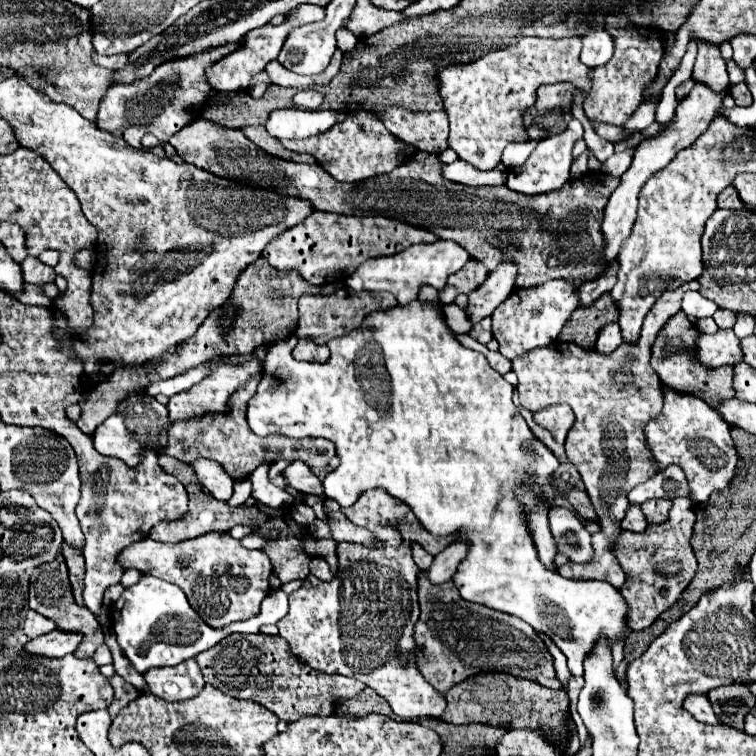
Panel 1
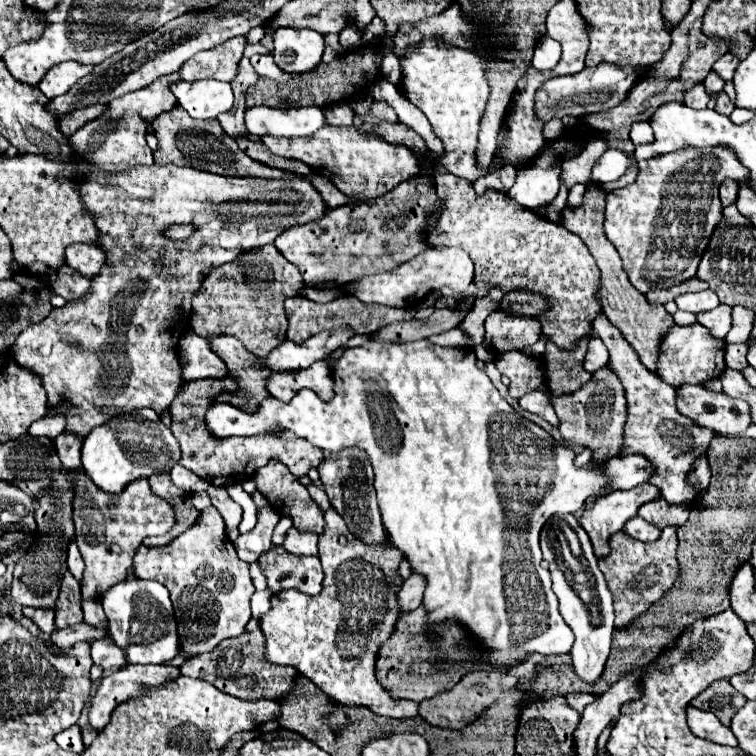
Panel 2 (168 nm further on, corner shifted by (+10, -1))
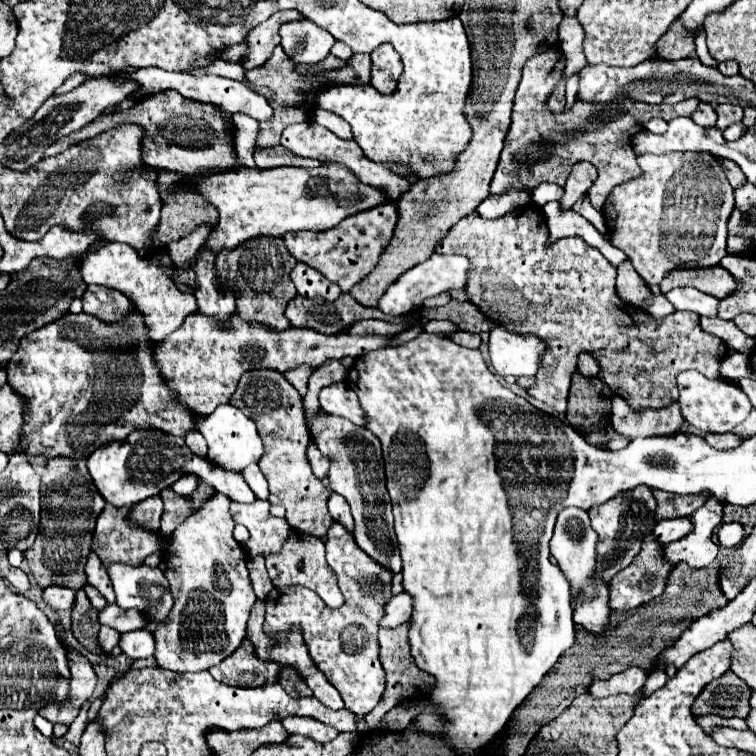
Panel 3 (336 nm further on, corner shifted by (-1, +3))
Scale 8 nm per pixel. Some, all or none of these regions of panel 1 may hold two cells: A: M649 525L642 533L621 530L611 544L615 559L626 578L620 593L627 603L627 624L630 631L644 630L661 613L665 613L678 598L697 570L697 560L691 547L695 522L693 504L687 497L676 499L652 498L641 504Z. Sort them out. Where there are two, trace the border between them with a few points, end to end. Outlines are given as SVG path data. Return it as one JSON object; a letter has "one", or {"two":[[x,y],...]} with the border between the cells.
{"A":{"two":[[673,500],[667,519],[663,522],[649,524]]}}

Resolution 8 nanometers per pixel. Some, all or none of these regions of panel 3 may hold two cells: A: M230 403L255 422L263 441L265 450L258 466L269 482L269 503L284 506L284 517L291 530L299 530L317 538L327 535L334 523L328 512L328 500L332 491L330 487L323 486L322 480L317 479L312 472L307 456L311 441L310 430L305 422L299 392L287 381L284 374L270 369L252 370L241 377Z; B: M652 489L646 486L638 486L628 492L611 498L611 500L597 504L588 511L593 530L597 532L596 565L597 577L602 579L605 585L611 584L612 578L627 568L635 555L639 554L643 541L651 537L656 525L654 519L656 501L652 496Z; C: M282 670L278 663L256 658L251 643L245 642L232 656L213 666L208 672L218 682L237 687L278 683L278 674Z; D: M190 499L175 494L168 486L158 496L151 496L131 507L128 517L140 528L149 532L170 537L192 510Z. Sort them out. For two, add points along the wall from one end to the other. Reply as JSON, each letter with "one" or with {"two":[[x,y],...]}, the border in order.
{"A":"one","B":"one","C":"one","D":{"two":[[160,495],[163,511],[159,521],[159,533]]}}

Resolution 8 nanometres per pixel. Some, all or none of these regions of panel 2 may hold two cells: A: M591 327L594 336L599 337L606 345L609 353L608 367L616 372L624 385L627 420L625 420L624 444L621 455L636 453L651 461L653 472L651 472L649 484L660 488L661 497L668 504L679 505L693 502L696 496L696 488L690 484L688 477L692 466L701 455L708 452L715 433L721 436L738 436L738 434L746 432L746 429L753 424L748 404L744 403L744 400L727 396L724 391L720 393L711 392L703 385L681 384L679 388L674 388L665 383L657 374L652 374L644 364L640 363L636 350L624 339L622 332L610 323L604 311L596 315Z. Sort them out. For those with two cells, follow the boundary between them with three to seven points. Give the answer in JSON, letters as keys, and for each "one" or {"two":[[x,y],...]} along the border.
{"A":{"two":[[677,388],[675,390],[675,407],[683,415],[701,426],[709,427],[714,433]]}}

